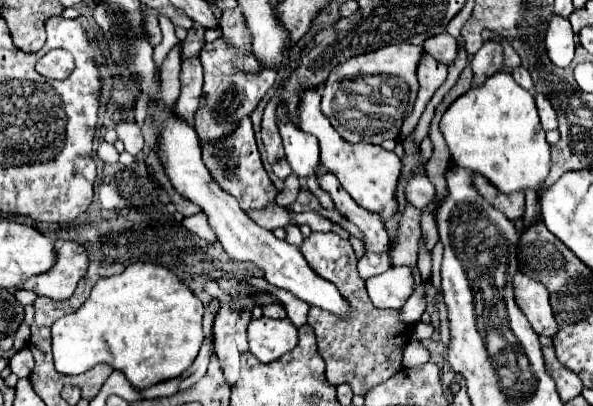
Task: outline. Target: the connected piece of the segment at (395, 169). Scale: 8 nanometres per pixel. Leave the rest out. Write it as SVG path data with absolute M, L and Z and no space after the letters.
M306 88L306 92L302 92L300 102L298 102L298 126L304 132L310 132L318 138L322 166L338 176L340 184L356 200L358 206L378 214L382 218L382 222L396 216L396 212L398 212L396 186L400 180L402 162L394 152L388 152L382 146L364 144L364 142L362 144L346 144L346 140L342 140L342 136L334 130L330 120L320 110L318 88Z

